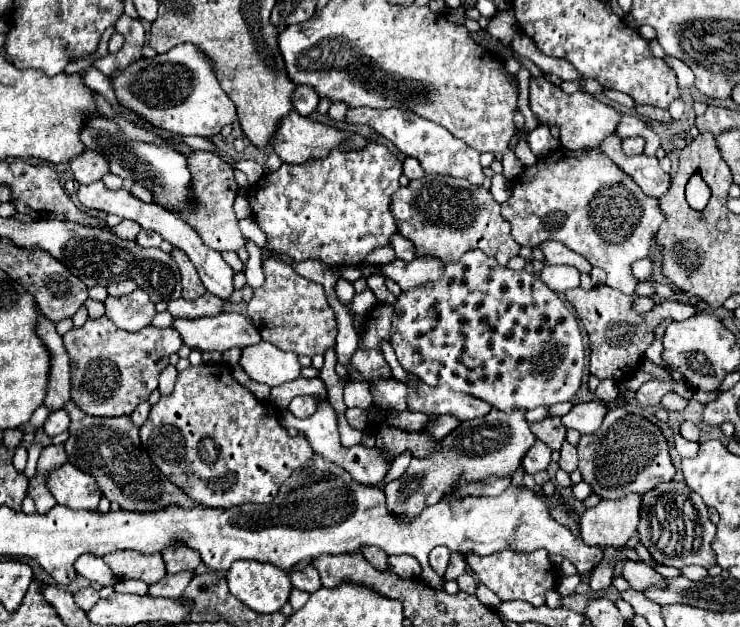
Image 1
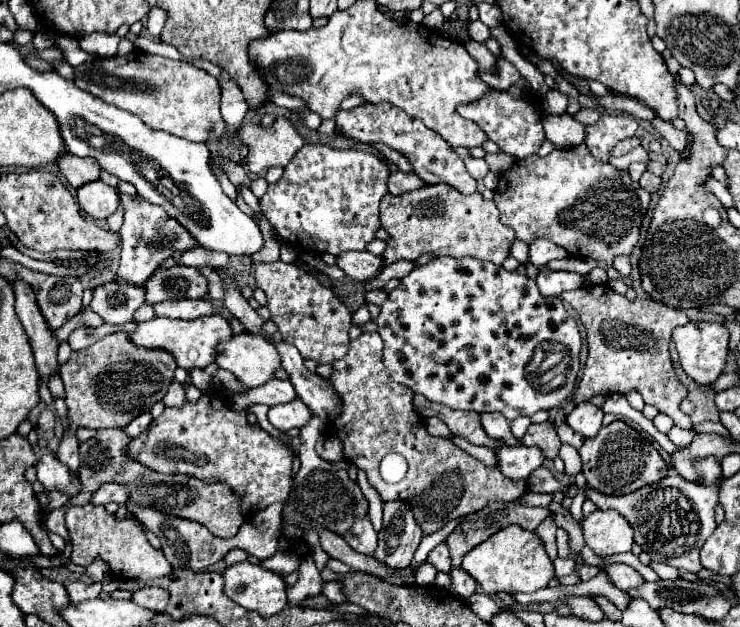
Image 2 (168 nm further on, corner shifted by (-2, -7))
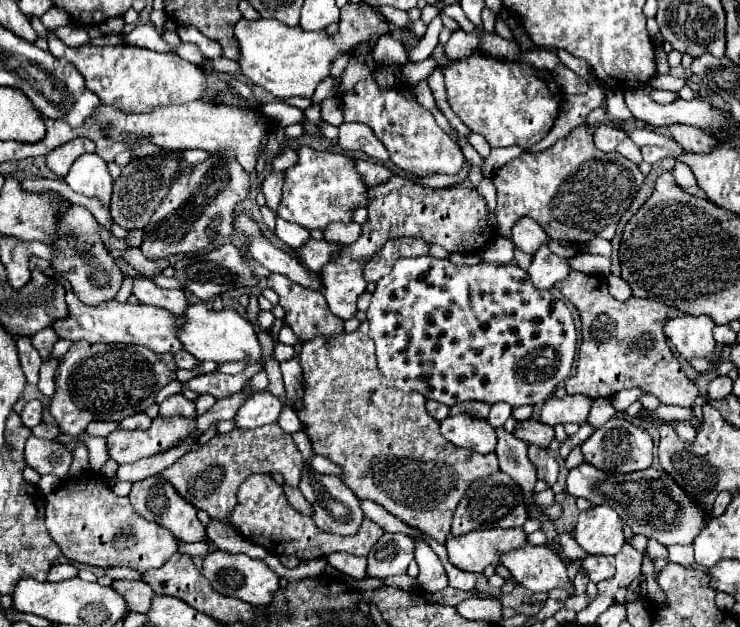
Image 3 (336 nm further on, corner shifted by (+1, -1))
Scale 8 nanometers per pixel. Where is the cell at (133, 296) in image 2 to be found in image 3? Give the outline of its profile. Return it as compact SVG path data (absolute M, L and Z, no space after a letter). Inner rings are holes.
M70 203L70 213L62 217L62 233L58 233L58 241L46 241L54 249L58 249L58 255L50 259L50 267L54 269L54 273L62 273L70 281L72 291L86 305L98 305L106 299L114 299L124 281L120 265L110 255L110 249L98 231L100 225L96 217L86 207Z

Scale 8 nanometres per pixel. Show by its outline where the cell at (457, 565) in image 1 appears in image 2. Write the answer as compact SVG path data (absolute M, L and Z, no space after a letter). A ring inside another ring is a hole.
M499 501L499 503L489 503L485 509L477 511L477 513L471 513L467 515L467 521L463 525L459 525L449 537L447 537L447 545L451 549L451 561L453 561L453 567L461 567L461 559L469 553L469 549L477 547L479 543L483 543L485 539L489 539L493 533L497 533L501 527L507 527L507 525L521 525L523 529L527 531L535 531L537 525L549 515L549 509L545 507L523 507L519 503L505 503L505 501Z

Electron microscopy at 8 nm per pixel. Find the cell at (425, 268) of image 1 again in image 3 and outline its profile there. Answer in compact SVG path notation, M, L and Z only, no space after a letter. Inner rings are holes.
M308 239L302 247L294 249L294 255L312 271L320 271L330 259L332 255L340 249L342 245L334 245L334 243L326 243L324 239Z

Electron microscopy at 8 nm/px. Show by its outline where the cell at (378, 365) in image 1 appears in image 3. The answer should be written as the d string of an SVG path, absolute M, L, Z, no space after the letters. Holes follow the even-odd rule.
M368 321L360 323L354 333L338 333L338 337L314 337L314 341L306 341L302 345L302 381L302 409L296 409L296 413L310 437L314 453L342 467L342 481L358 499L370 499L382 505L388 513L420 531L428 531L434 537L448 535L454 509L470 483L478 479L480 473L482 477L490 477L498 471L494 453L480 455L472 449L450 445L450 441L442 437L440 421L426 409L426 397L414 391L404 393L392 381L382 377L376 365Z

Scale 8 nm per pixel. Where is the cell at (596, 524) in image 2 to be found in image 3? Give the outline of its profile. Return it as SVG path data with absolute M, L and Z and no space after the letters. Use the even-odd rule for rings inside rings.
M596 505L580 513L574 537L588 555L616 555L624 545L622 525L612 507Z

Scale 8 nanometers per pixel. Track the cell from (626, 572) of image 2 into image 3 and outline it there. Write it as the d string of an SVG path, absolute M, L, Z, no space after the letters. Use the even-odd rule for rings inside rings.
M586 555L578 567L590 581L598 583L602 579L610 579L614 575L614 557L606 555Z

